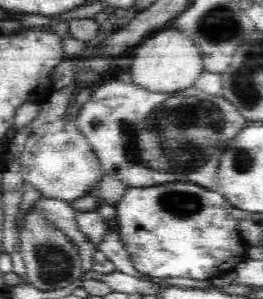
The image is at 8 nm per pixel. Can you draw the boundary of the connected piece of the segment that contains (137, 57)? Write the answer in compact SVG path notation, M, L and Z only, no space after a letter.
M172 22L137 44L131 54L133 82L149 91L171 94L177 89L193 86L204 73L199 46L189 34L173 28Z

